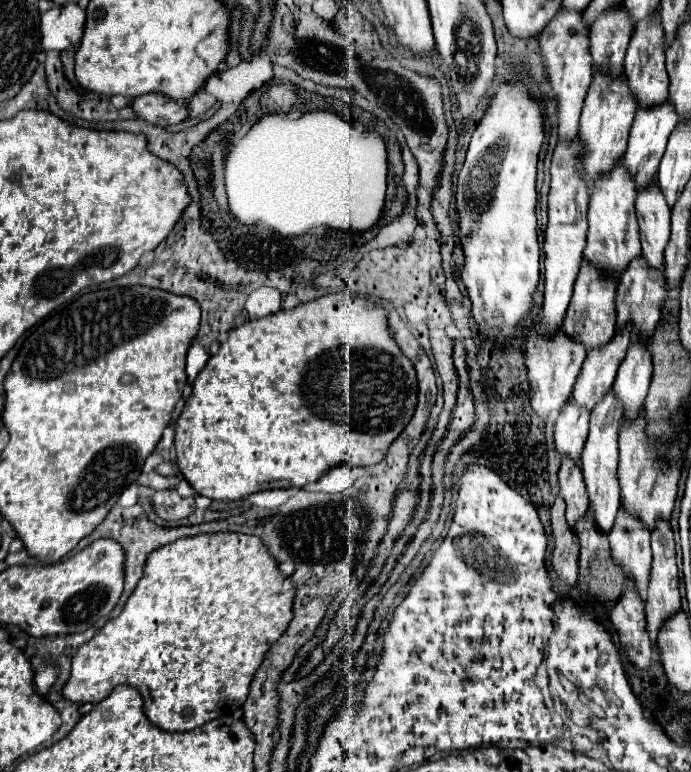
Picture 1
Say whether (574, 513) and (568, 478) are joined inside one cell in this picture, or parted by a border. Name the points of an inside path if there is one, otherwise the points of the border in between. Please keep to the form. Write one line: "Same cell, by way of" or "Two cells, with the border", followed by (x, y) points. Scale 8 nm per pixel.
Same cell, by way of (568, 496)

